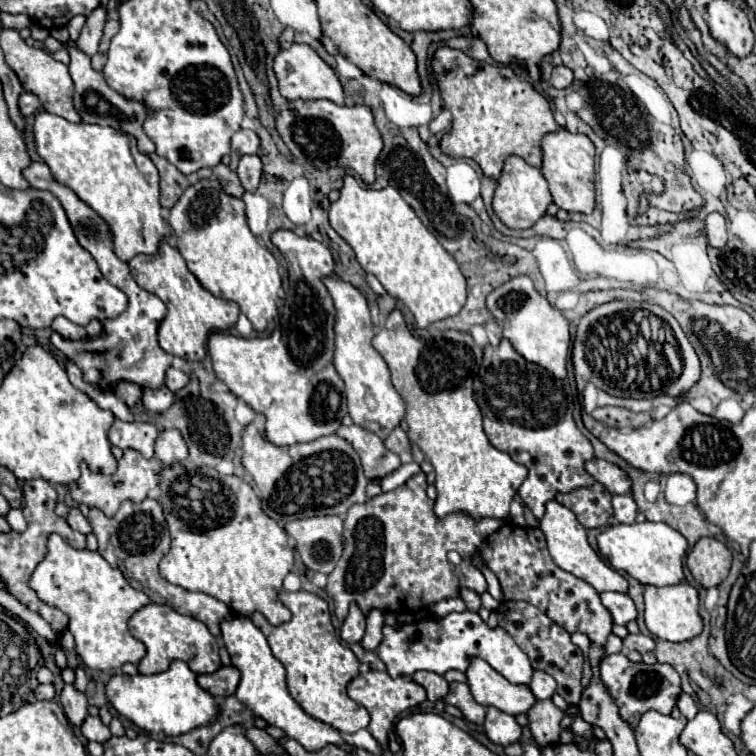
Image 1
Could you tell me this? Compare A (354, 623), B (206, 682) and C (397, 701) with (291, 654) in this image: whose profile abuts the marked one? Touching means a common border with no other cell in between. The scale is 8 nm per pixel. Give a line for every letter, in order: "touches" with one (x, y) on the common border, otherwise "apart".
A: touches (341, 639)
B: apart
C: touches (355, 700)

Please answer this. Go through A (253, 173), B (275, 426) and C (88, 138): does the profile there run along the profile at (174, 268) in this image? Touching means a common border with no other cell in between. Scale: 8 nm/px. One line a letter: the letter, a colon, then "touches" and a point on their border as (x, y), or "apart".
A: apart
B: touches (209, 337)
C: touches (146, 254)

